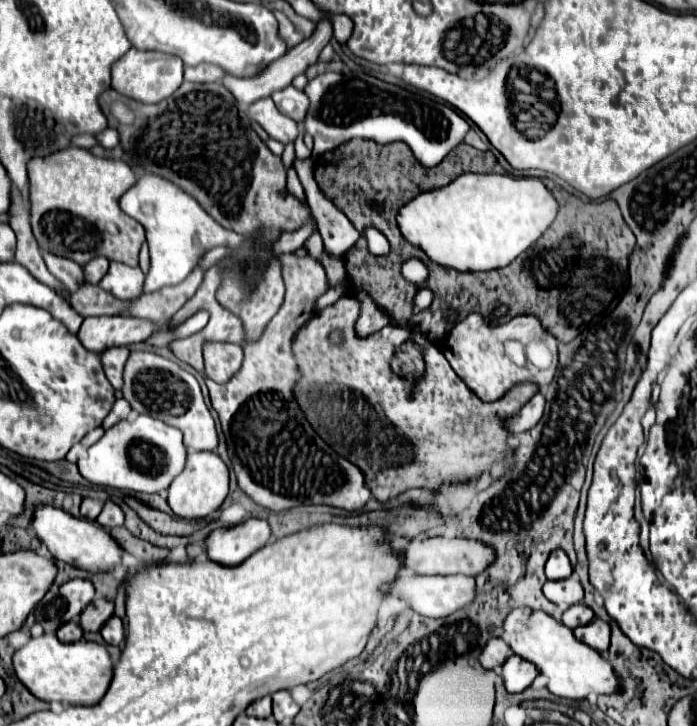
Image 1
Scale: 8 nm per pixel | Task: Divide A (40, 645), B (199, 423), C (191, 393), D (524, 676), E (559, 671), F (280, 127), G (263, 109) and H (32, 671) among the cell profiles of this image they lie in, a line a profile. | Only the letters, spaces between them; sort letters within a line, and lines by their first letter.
A H
B C
D
E
F G

